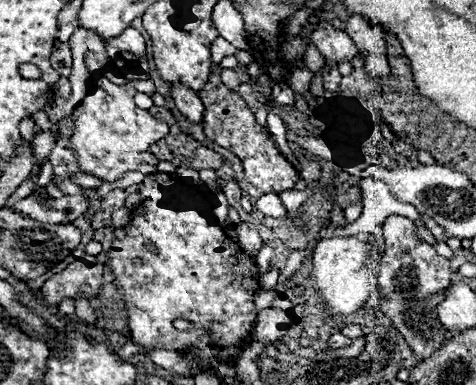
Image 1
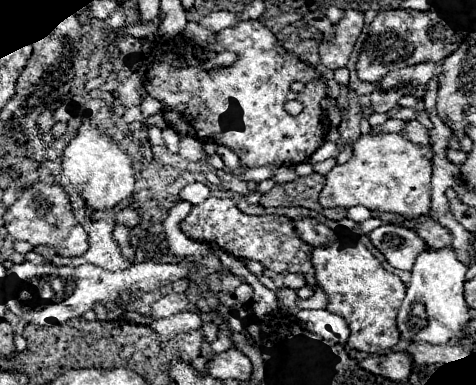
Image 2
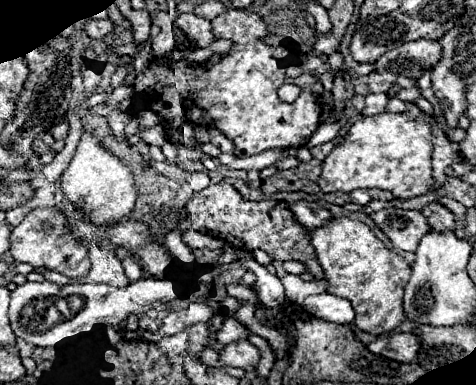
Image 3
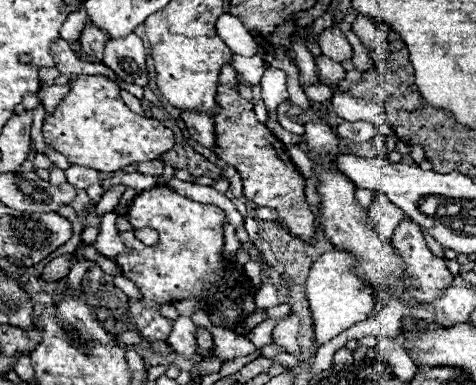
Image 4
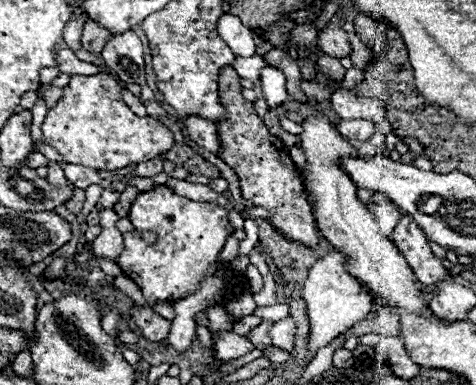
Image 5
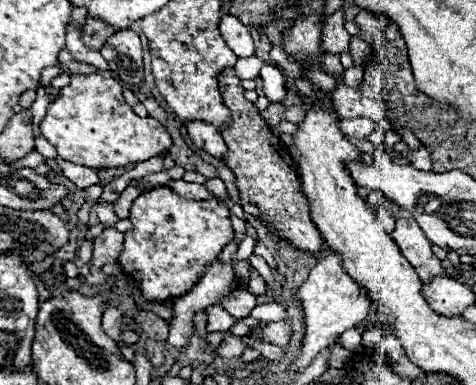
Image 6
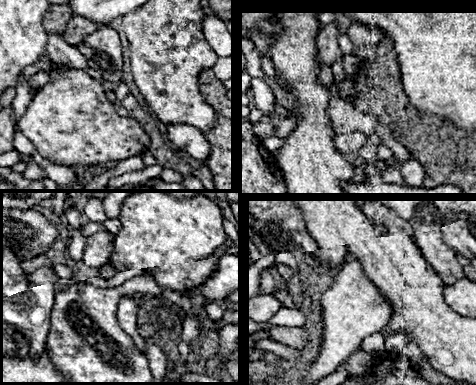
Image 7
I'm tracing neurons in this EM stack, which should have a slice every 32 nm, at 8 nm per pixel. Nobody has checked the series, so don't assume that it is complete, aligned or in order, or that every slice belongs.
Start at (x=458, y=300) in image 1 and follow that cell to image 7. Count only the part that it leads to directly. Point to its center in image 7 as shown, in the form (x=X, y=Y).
(x=469, y=299)

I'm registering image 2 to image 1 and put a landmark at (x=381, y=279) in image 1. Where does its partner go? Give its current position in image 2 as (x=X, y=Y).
(x=61, y=189)

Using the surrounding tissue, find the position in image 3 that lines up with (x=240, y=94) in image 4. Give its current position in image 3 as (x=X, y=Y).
(x=292, y=262)

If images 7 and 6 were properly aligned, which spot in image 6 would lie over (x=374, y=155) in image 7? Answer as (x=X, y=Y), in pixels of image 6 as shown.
(x=383, y=140)

